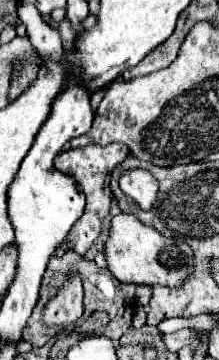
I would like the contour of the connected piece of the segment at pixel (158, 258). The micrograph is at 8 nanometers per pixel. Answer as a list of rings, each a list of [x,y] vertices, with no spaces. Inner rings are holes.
[[[119,213],[111,219],[111,233],[105,243],[105,257],[109,271],[121,283],[135,285],[163,285],[181,287],[183,281],[193,273],[193,249],[187,243],[177,243],[171,237],[161,235],[149,225],[143,225],[135,215]]]

